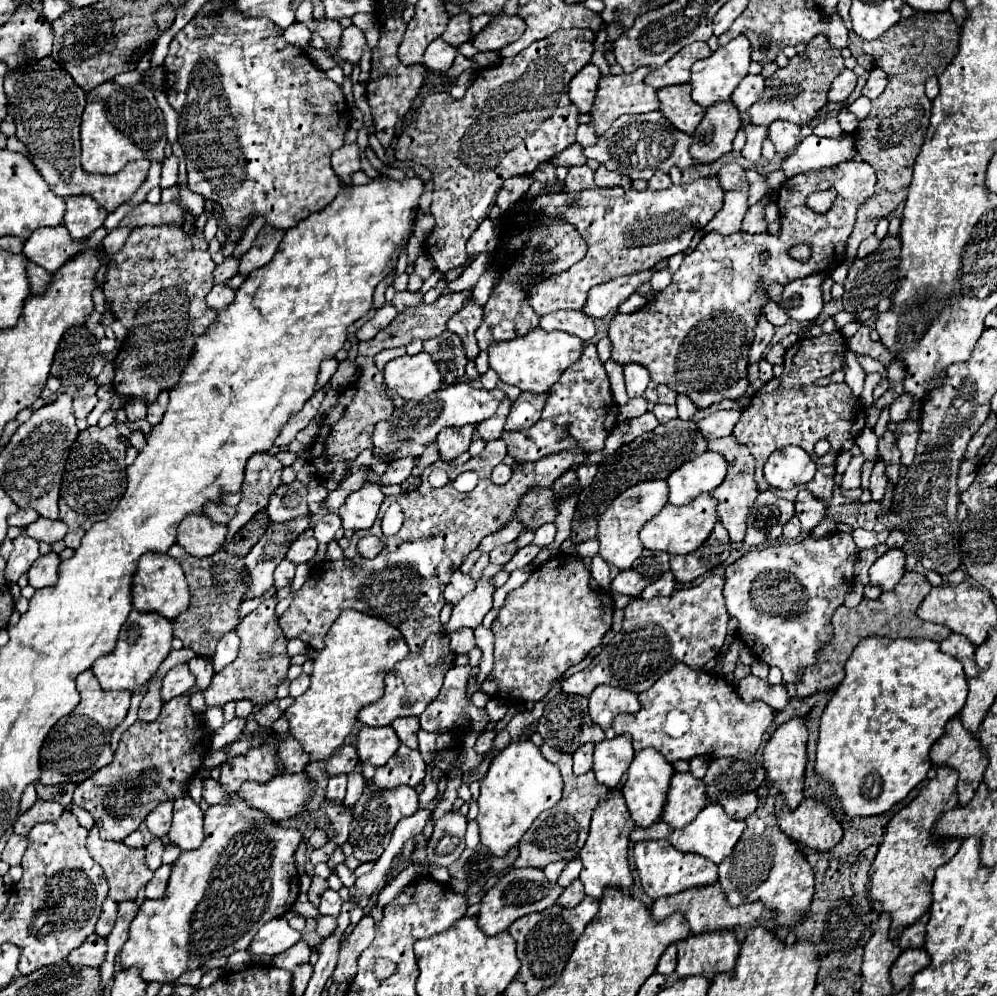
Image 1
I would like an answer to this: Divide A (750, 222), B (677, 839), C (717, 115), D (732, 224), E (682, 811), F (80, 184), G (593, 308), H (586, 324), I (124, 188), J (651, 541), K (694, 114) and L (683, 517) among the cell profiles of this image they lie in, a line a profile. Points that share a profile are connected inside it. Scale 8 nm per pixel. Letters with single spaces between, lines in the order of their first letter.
A
B
C
D
E
F I
G
H
J L
K

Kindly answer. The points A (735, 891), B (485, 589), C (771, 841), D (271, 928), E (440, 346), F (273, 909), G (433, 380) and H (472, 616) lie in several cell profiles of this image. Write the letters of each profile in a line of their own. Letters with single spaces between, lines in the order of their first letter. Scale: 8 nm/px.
A C
B H
D
E
F
G

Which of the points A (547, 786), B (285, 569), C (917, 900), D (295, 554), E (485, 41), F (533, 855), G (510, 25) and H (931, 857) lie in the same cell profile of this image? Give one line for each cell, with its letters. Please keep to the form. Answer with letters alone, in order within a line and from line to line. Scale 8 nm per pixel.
A
B
C H
D
E G
F

